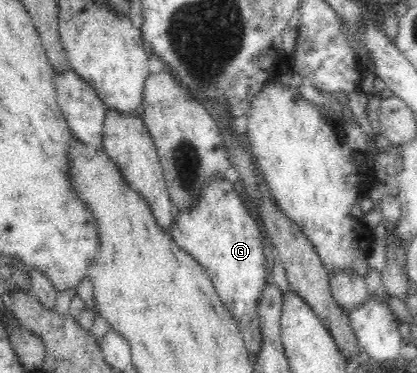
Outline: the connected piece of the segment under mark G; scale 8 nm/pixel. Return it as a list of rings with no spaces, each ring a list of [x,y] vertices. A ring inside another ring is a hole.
[[[212,178],[202,188],[195,206],[176,213],[169,234],[176,245],[192,256],[210,277],[218,298],[234,316],[247,350],[257,355],[262,345],[258,301],[268,285],[268,265],[262,252],[262,235],[234,190],[232,178]]]

